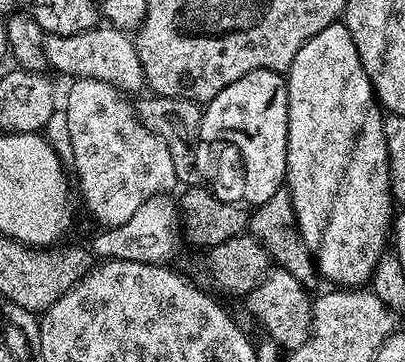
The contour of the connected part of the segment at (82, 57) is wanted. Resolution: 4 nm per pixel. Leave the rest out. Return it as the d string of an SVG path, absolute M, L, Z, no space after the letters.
M100 25L69 37L47 35L43 40L44 53L47 54L48 68L60 71L63 75L71 75L75 79L96 79L118 87L124 93L144 90L143 66L141 57L137 57L137 49L129 38L128 32L119 31L110 25Z

